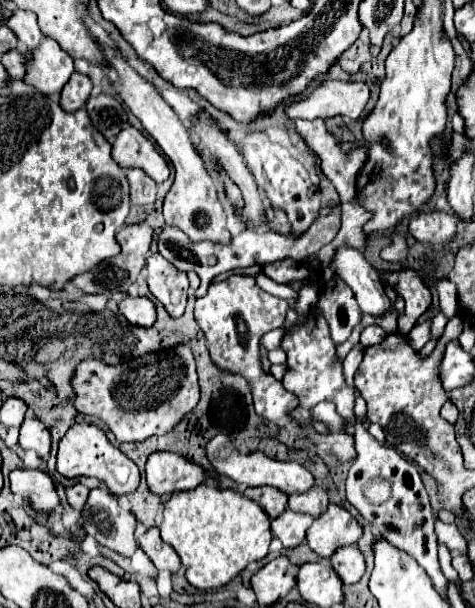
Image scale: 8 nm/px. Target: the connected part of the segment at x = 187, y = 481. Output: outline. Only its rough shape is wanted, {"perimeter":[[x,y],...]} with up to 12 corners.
{"perimeter":[[172,452],[146,460],[148,490],[192,490],[206,474]]}

